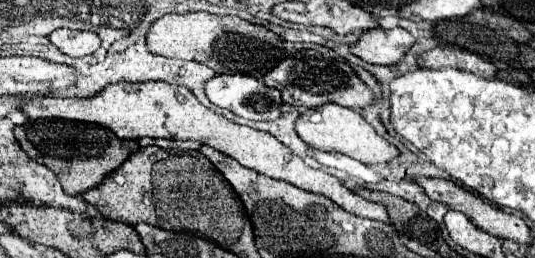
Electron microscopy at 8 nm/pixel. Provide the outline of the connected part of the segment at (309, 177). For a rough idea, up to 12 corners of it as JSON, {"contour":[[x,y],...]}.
{"contour":[[163,81],[23,99],[27,119],[97,123],[121,139],[193,139],[239,165],[389,221],[273,135]]}

